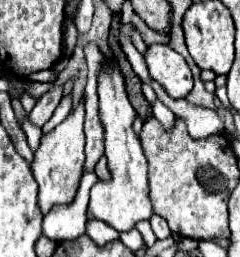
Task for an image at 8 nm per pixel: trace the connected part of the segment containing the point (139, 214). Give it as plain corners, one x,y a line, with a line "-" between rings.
117,68
105,70
99,76
97,94
99,94
101,122
105,128
105,156
109,160
109,170
113,180
111,182
101,180
91,188
87,216
103,220
115,230
123,232
123,230
131,230
139,220
149,220
153,214
153,206
149,202
149,184
147,184
147,160
141,142
133,132
133,122
137,118
137,112
127,100
125,82

